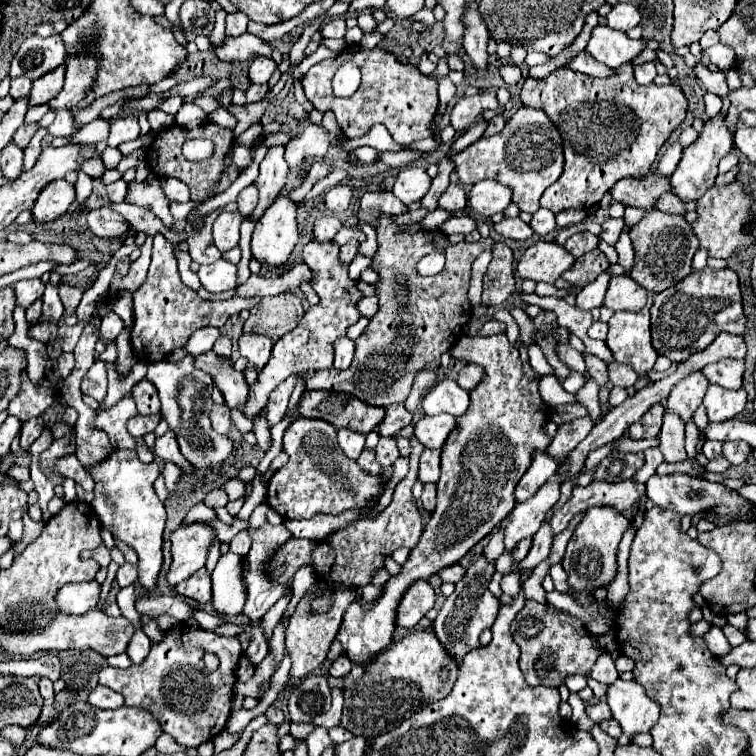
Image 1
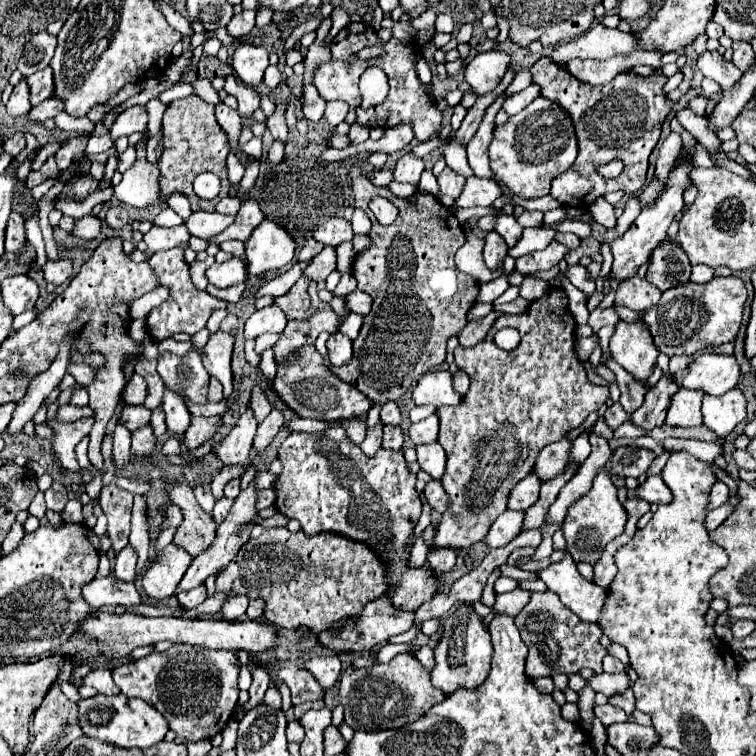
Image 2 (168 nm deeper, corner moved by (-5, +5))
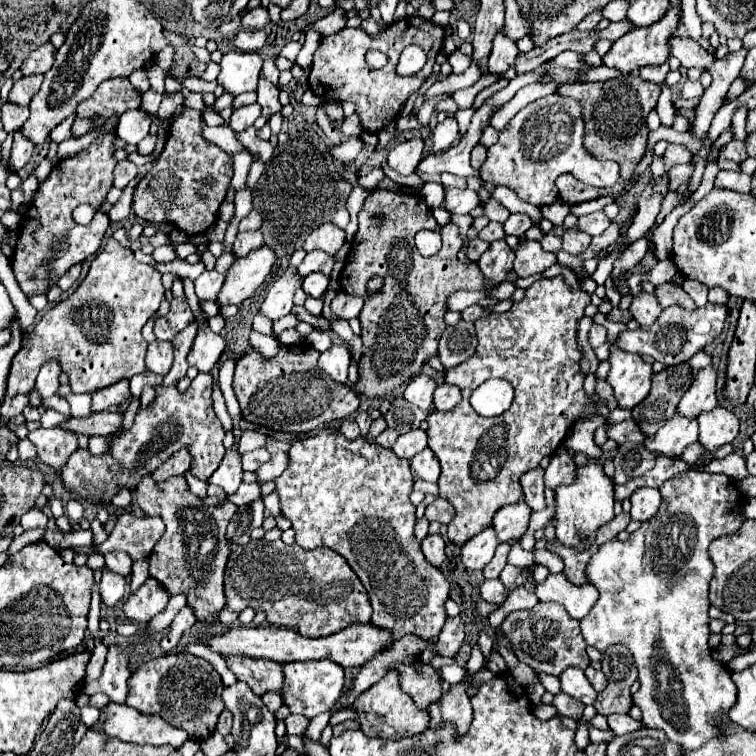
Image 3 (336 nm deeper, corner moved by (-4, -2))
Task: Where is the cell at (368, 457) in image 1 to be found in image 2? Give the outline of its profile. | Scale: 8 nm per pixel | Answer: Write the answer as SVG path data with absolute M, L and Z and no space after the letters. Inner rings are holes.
M377 424L373 428L367 428L367 436L361 442L361 450L367 456L373 456L381 448L381 436L383 436L383 424Z

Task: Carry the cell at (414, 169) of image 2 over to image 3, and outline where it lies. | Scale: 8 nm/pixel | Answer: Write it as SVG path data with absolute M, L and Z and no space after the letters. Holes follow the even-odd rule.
M410 139L398 143L388 155L388 165L400 175L412 175L418 163L422 161L422 149L424 149L422 139Z

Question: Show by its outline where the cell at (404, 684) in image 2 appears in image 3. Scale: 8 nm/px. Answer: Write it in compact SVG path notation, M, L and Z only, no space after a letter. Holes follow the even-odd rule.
M388 671L384 679L380 679L368 691L358 695L356 701L352 703L352 709L358 715L356 721L360 723L360 731L368 737L382 737L382 739L402 739L422 733L428 729L428 719L430 719L430 711L418 709L414 699L402 691L398 671Z

